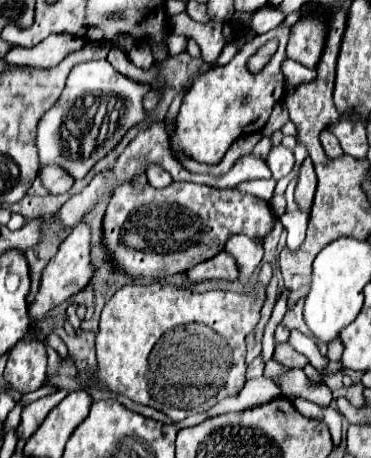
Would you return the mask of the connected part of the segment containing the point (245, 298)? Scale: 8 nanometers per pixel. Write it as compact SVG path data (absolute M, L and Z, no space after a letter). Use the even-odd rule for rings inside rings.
M264 264L256 286L248 292L200 294L168 282L122 286L106 302L96 334L100 388L156 408L174 422L238 394L246 382L244 338L260 320L270 278L272 268Z

